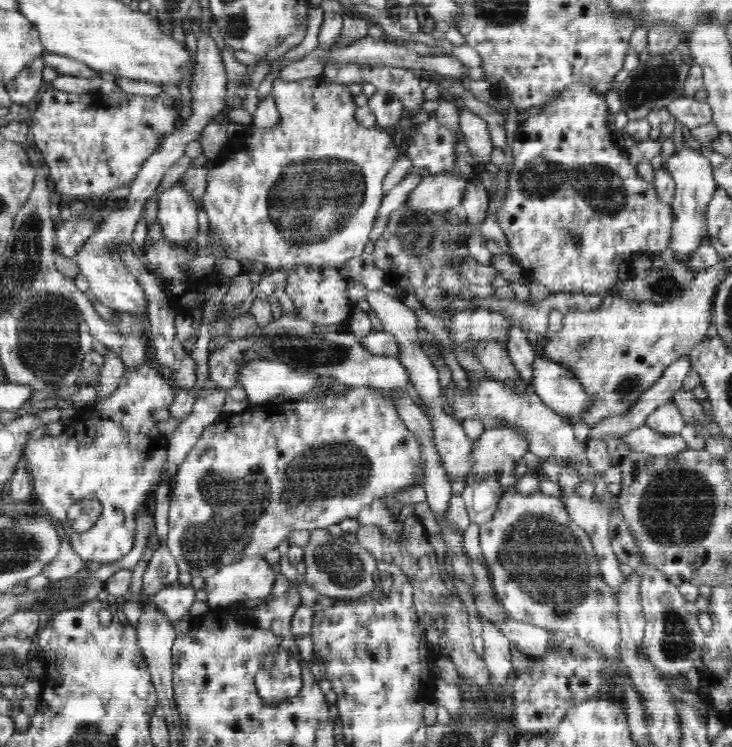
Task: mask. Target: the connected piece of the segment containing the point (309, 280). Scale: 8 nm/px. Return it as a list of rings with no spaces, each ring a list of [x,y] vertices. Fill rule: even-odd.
[[[309,264],[292,266],[288,271],[286,295],[294,302],[296,315],[309,324],[324,324],[324,326],[342,326],[349,322],[354,303],[346,296],[346,280],[341,272],[334,267],[314,267]],[[342,322],[342,324],[340,324]]]

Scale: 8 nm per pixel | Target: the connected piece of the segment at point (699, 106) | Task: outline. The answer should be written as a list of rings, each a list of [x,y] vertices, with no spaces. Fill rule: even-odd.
[[[692,96],[677,98],[667,109],[689,129],[708,124],[712,120],[712,109],[707,101],[699,102]]]

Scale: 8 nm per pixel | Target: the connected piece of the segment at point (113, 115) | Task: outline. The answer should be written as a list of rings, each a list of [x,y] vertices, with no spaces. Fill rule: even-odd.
[[[53,89],[44,92],[44,94],[40,96],[40,103],[35,105],[34,115],[31,116],[29,120],[29,140],[34,142],[39,156],[38,159],[39,161],[44,161],[46,166],[50,167],[50,178],[58,194],[74,196],[82,200],[94,199],[97,196],[105,198],[108,192],[114,192],[114,190],[118,190],[118,188],[122,188],[122,186],[131,186],[132,182],[134,182],[134,176],[138,174],[139,167],[142,166],[143,160],[160,146],[160,142],[164,142],[164,138],[176,128],[176,120],[179,118],[178,109],[176,109],[176,104],[174,104],[174,97],[172,97],[169,92],[164,92],[164,94],[157,97],[143,97],[124,92],[109,94],[91,93],[85,97],[83,94],[63,93],[61,90]]]

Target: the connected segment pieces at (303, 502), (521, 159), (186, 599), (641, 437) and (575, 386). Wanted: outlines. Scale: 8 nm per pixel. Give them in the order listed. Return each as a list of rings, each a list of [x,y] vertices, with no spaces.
[[[352,388],[344,396],[312,396],[291,400],[282,399],[265,407],[249,407],[244,411],[234,415],[221,417],[217,422],[207,426],[188,452],[186,458],[180,464],[175,477],[171,482],[171,492],[169,503],[168,525],[169,532],[166,544],[171,555],[177,562],[179,572],[186,572],[192,578],[205,578],[216,574],[222,566],[240,562],[244,558],[252,556],[264,556],[266,552],[274,550],[280,546],[291,532],[294,530],[314,531],[319,529],[332,529],[345,518],[357,518],[360,511],[368,504],[396,494],[400,488],[410,488],[418,484],[418,474],[420,474],[420,443],[416,435],[407,428],[398,410],[388,403],[382,402],[382,397],[377,393],[372,393],[370,388]]]
[[[574,84],[565,88],[560,96],[551,103],[548,103],[539,114],[527,118],[521,123],[514,135],[511,150],[514,161],[513,170],[508,177],[508,192],[506,192],[506,200],[504,200],[504,210],[497,212],[497,222],[504,231],[508,240],[508,245],[512,248],[515,263],[523,267],[525,270],[532,270],[532,280],[546,286],[551,293],[556,292],[576,292],[576,293],[599,293],[612,288],[618,279],[618,268],[624,262],[630,262],[636,258],[638,252],[654,252],[658,254],[660,250],[673,246],[672,240],[672,224],[673,207],[660,198],[655,186],[650,186],[646,182],[642,182],[638,178],[636,168],[632,168],[628,164],[628,160],[624,158],[624,154],[620,150],[614,148],[612,142],[612,133],[610,128],[610,111],[606,104],[603,94],[597,94],[592,91],[592,86],[588,84]]]
[[[177,581],[164,586],[154,594],[155,607],[166,615],[166,618],[176,624],[182,616],[189,614],[190,606],[196,602],[196,591],[189,585],[180,585]]]
[[[640,426],[620,437],[624,437],[624,441],[633,450],[645,451],[646,454],[658,458],[666,455],[676,456],[687,449],[686,442],[680,434],[660,434],[647,426]]]
[[[535,354],[531,362],[531,376],[535,394],[562,418],[574,418],[590,410],[593,398],[569,367],[554,362],[546,355]]]

